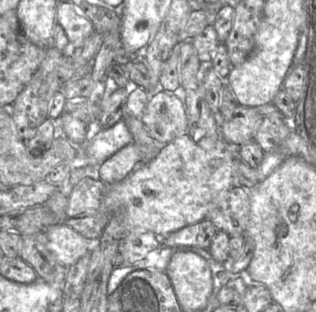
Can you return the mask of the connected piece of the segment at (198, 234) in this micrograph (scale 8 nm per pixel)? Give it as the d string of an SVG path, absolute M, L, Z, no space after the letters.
M204 219L171 232L160 239L162 246L171 248L198 247L209 250L212 239L217 231L218 230L210 220Z

